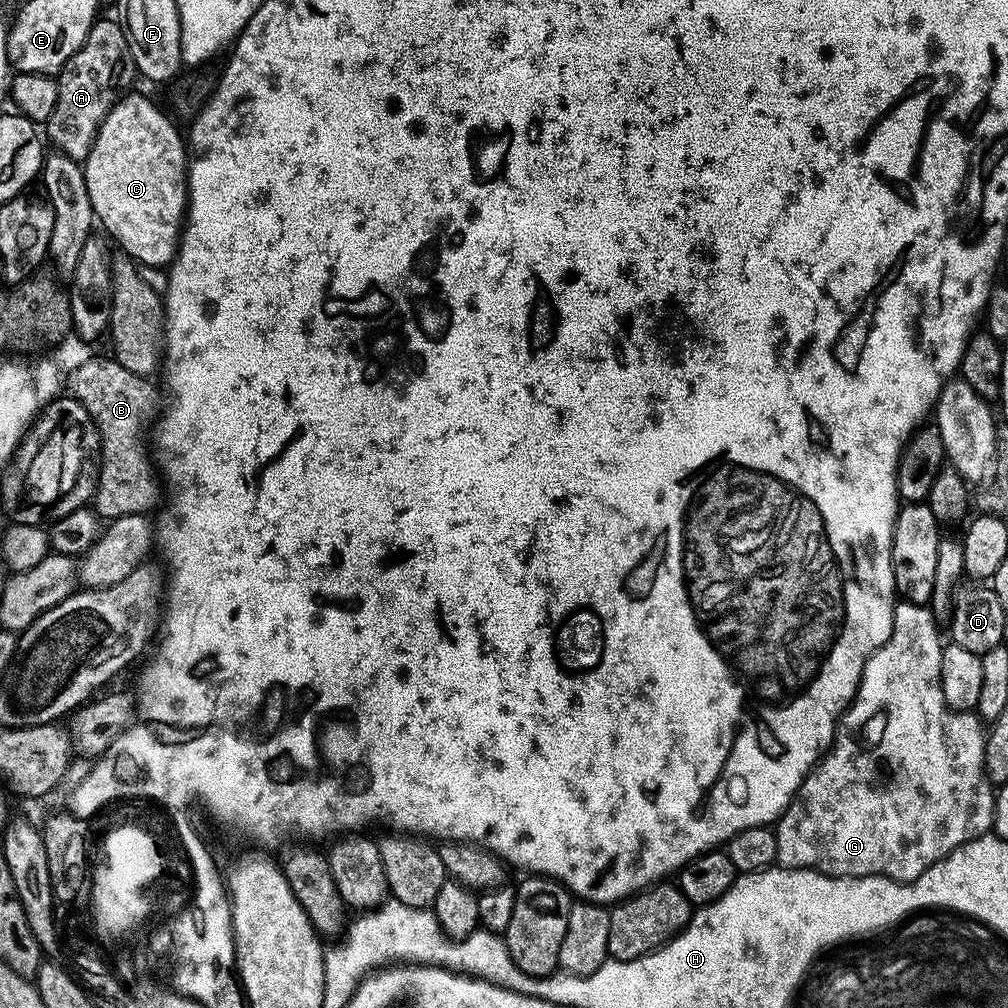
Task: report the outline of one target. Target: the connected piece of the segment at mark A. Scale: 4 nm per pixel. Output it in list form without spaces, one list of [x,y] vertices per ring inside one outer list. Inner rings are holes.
[[[97,19],[82,46],[61,66],[55,77],[58,102],[54,102],[54,114],[50,114],[46,122],[50,144],[52,139],[51,147],[71,160],[87,160],[100,124],[116,101],[121,99],[124,84],[137,79],[137,76],[136,63],[128,54],[123,23]]]

